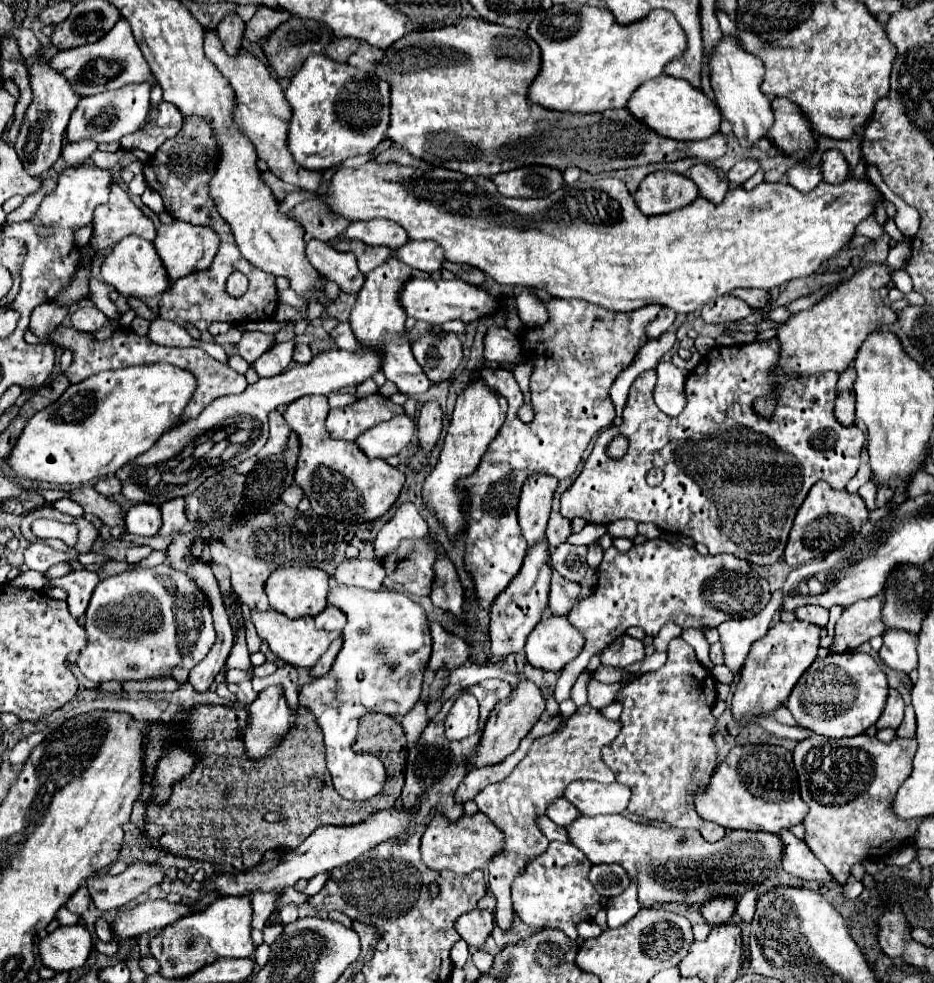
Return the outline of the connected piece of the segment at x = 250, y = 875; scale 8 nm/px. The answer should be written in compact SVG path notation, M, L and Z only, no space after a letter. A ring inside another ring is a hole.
M389 809L389 811L379 811L373 817L369 817L367 821L359 823L359 825L351 825L351 827L333 827L333 825L325 825L315 829L305 843L301 843L296 850L288 851L280 857L269 859L269 861L261 861L259 865L255 865L255 869L247 869L247 871L237 871L237 873L229 873L229 871L213 871L199 887L201 893L205 895L251 895L255 891L281 891L285 887L295 885L295 879L311 879L319 873L325 871L333 871L335 867L347 865L351 861L355 861L359 855L363 855L365 851L373 849L377 843L389 839L389 837L397 837L405 831L409 823L409 813L401 813L399 809Z

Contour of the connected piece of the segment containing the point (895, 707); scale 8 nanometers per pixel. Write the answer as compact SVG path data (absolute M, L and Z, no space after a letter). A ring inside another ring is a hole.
M891 689L889 691L889 699L887 699L887 705L883 709L883 715L879 717L879 721L875 723L877 729L885 729L885 727L891 727L891 729L897 729L903 721L905 711L905 703L901 693L897 689Z

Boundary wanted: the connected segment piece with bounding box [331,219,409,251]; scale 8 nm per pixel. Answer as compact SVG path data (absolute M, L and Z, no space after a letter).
M353 221L337 239L331 239L331 245L335 245L335 241L343 241L343 239L353 239L353 241L361 241L365 245L385 245L391 251L405 245L407 243L407 233L405 229L401 229L399 225L395 225L393 221Z

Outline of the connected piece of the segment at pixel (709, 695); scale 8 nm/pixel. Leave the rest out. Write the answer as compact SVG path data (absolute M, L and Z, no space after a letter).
M681 637L669 643L667 663L659 671L651 671L647 675L639 675L621 683L621 689L615 695L615 701L623 705L623 713L619 717L621 731L615 741L611 741L611 745L603 747L603 761L613 769L617 781L631 787L627 811L647 821L669 823L671 827L681 829L695 829L707 841L719 841L725 837L725 827L701 819L693 807L695 783L701 783L701 777L709 777L711 771L717 767L717 747L713 743L715 717L711 713L715 699L717 691L711 671L697 661L693 647Z

